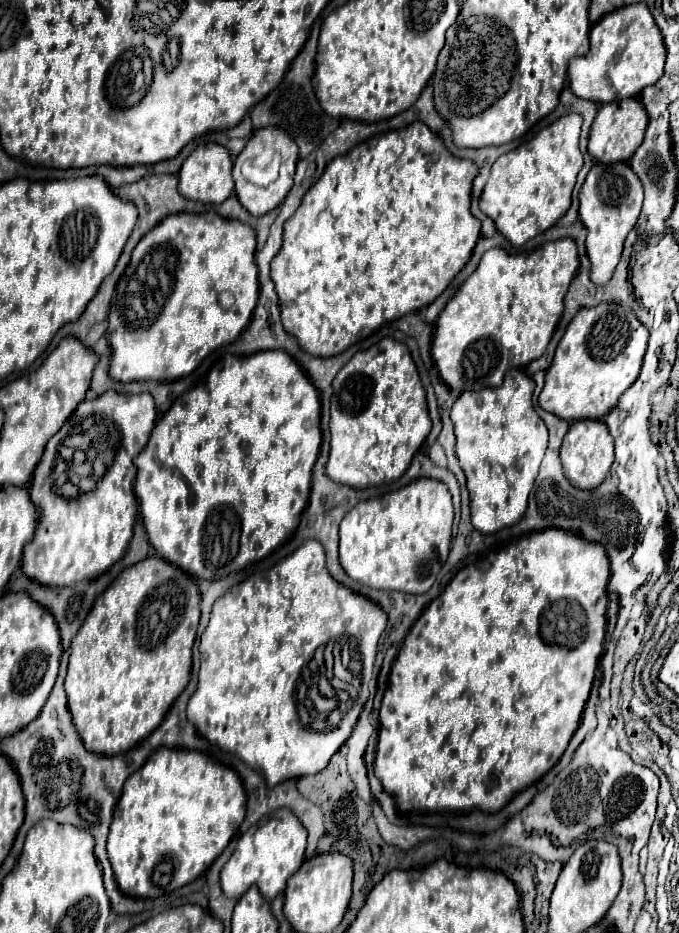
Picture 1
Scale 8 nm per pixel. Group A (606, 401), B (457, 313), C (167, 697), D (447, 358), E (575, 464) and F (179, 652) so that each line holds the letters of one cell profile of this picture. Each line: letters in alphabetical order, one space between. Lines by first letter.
A
B D
C F
E

